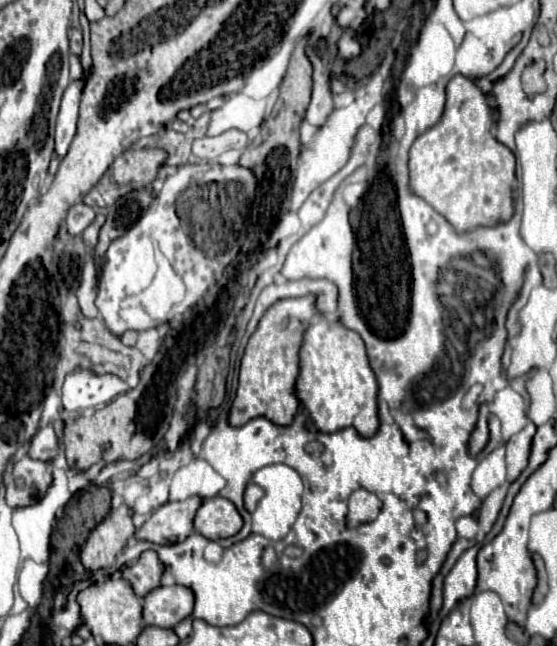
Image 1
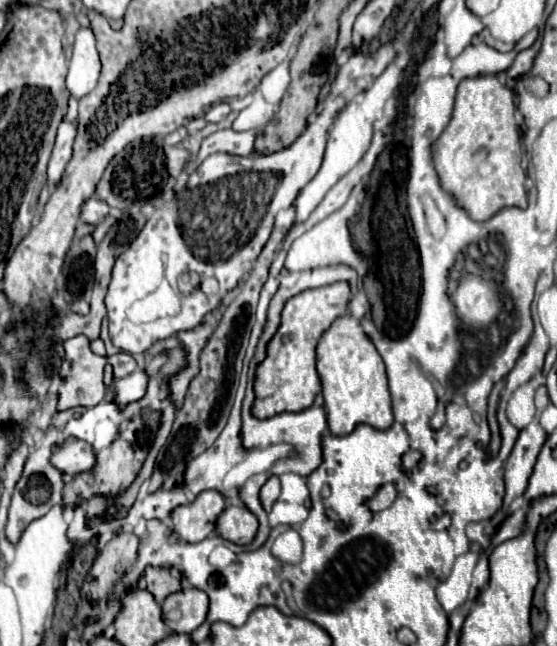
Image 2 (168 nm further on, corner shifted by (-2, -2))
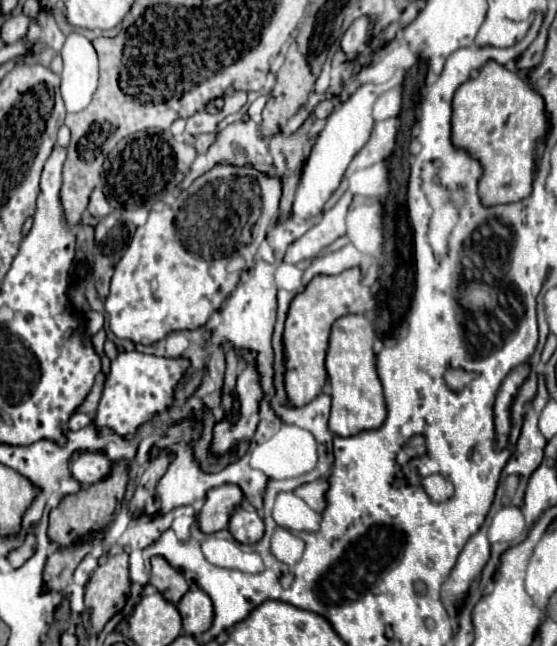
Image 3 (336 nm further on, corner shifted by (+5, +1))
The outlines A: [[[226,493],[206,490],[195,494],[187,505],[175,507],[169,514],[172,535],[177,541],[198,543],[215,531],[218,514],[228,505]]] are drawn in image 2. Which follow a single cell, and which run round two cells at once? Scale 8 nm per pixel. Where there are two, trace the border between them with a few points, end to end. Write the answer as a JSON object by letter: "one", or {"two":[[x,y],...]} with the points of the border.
{"A":"one"}

